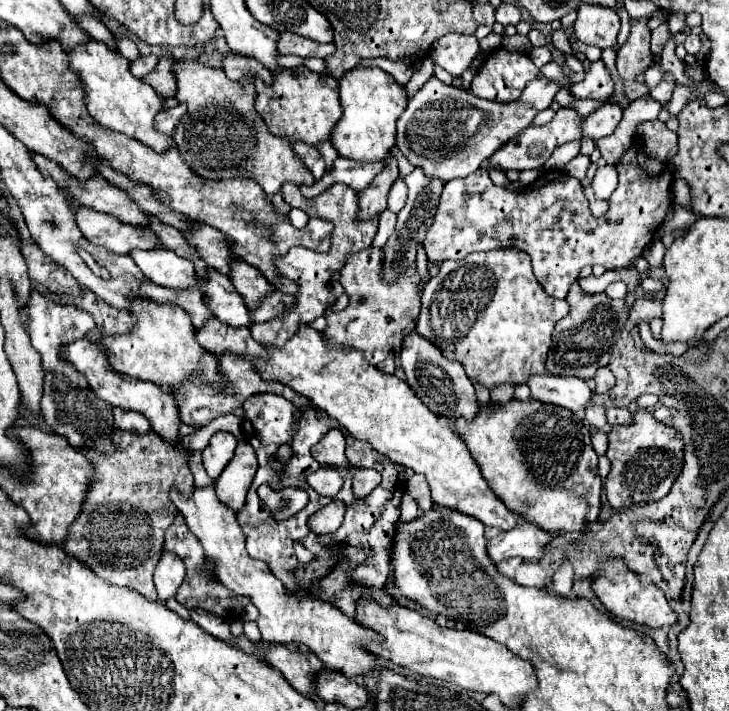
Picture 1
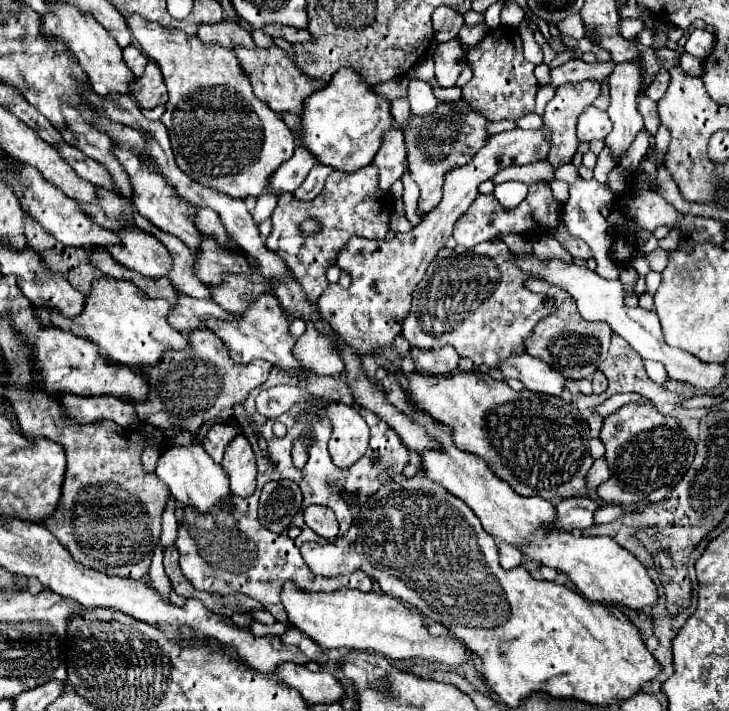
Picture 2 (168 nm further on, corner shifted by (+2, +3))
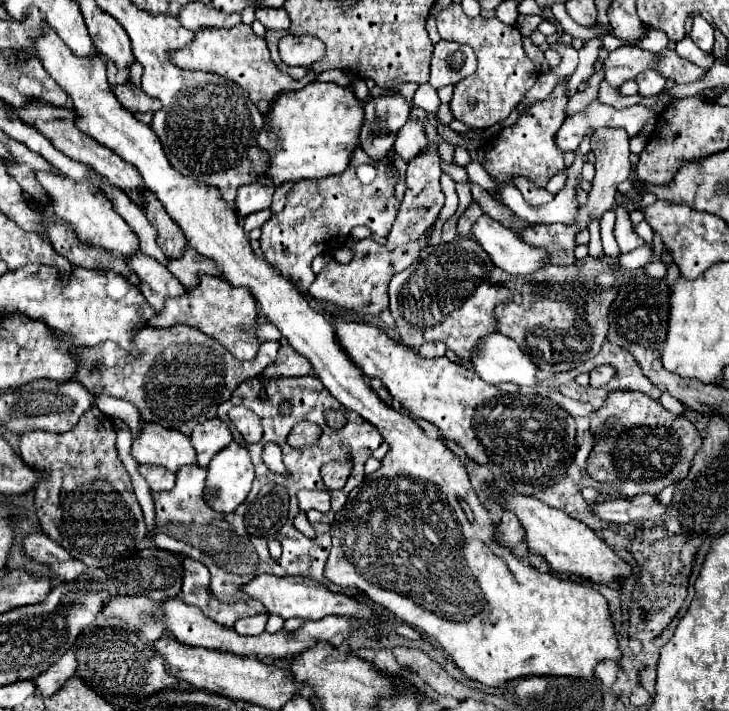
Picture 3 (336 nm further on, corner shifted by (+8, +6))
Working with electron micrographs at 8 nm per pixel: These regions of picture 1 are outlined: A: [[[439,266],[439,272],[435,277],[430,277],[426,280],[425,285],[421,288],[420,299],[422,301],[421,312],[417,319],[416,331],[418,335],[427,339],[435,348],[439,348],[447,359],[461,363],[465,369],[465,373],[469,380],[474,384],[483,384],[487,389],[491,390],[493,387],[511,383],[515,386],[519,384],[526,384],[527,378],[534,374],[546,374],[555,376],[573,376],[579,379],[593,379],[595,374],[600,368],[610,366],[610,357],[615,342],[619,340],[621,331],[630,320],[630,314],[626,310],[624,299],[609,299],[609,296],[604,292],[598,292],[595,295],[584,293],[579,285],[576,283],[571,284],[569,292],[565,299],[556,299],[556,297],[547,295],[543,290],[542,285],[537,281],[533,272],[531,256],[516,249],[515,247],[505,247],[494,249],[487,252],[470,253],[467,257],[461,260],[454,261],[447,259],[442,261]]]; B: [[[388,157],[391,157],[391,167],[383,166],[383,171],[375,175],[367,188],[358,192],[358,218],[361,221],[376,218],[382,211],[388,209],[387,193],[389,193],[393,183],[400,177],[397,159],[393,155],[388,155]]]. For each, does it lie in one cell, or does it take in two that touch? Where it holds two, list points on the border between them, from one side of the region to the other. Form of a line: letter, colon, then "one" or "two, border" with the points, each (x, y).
A: two, border (565, 299), (569, 310), (552, 329), (549, 351), (544, 361), (547, 371)
B: one

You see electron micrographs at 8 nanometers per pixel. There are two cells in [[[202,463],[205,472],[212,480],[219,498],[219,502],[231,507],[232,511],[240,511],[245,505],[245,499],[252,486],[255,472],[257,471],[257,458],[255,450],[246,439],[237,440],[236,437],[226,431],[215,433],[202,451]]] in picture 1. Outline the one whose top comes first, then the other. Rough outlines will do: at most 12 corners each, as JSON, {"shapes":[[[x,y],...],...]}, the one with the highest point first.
{"shapes":[[[215,433],[202,451],[205,472],[212,480],[233,458],[238,440]],[[238,440],[214,487],[219,502],[240,511],[257,471],[255,450]]]}

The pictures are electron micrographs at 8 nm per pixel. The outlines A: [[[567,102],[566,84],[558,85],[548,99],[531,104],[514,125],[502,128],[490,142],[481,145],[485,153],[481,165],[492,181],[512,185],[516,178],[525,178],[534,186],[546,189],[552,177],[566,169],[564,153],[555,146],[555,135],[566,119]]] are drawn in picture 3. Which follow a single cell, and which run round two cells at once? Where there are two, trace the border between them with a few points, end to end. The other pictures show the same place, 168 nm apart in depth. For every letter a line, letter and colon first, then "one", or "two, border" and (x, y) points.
A: one

